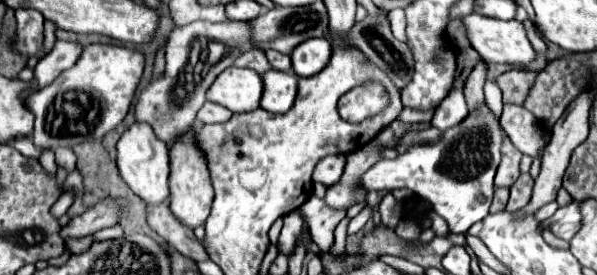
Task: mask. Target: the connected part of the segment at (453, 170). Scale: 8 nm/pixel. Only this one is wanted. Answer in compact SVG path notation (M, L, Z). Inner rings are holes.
M484 101L470 111L462 123L442 131L438 141L412 145L396 159L380 159L374 163L364 173L364 187L368 191L394 191L406 187L418 197L430 201L434 211L446 219L452 233L466 233L476 221L488 215L504 137L506 133L500 119Z

